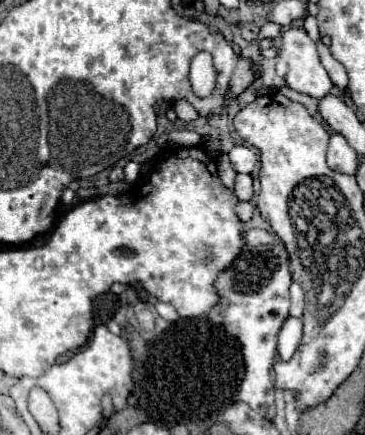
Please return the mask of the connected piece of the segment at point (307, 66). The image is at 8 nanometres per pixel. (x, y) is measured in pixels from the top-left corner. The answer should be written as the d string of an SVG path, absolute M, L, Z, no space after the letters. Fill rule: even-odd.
M285 29L283 45L277 55L277 75L285 79L287 87L311 97L325 97L331 93L333 81L323 69L317 47L305 29Z

